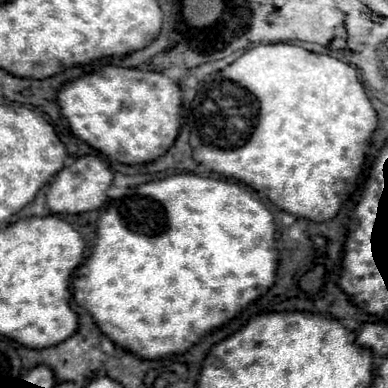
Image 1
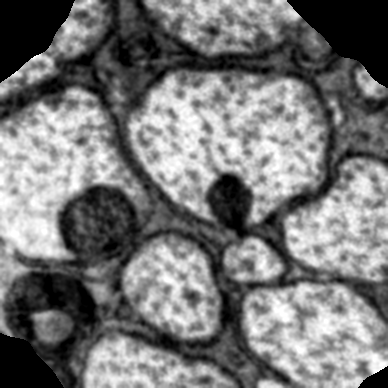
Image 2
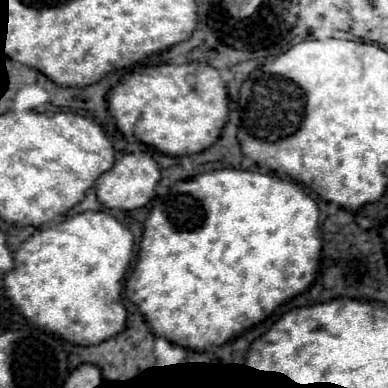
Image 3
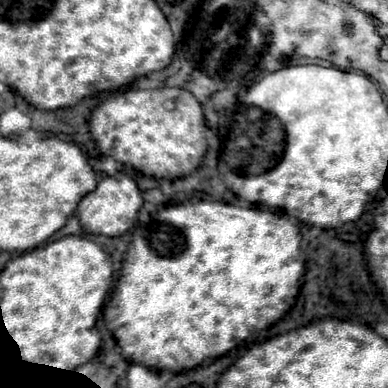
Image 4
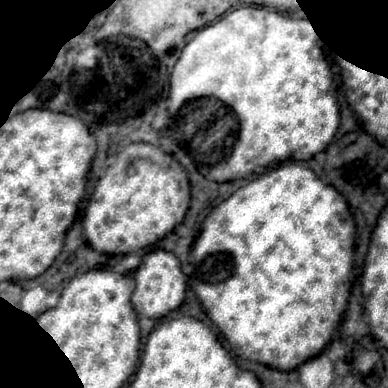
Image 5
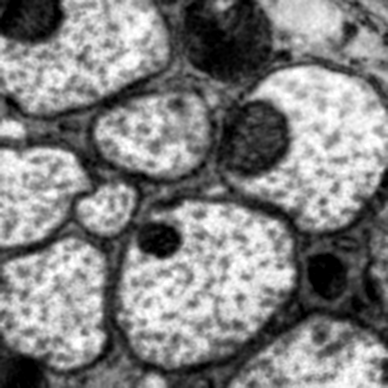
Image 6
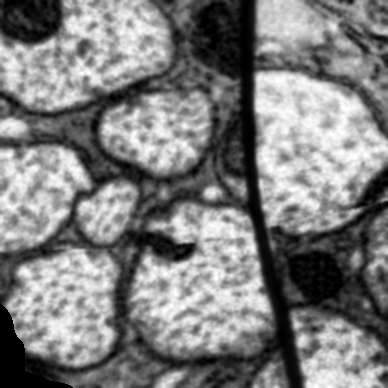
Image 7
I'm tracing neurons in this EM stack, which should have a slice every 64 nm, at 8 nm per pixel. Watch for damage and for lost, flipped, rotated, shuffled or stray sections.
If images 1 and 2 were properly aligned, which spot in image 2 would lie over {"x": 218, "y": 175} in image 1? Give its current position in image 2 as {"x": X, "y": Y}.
{"x": 143, "y": 180}

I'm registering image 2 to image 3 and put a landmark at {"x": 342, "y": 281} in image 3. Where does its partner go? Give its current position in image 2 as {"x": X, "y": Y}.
{"x": 155, "y": 48}

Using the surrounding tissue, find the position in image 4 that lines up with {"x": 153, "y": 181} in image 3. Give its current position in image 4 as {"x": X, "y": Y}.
{"x": 135, "y": 205}

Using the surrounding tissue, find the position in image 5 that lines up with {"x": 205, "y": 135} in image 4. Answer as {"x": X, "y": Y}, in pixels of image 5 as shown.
{"x": 173, "y": 162}

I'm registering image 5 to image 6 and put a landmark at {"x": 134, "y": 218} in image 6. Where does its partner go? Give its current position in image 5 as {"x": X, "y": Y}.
{"x": 184, "y": 272}

